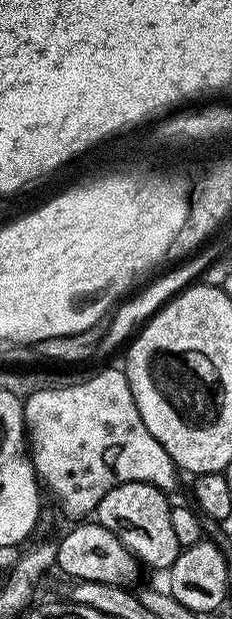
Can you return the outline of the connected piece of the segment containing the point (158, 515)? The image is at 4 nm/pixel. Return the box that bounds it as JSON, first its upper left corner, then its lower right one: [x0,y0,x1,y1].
[94,482,181,570]

